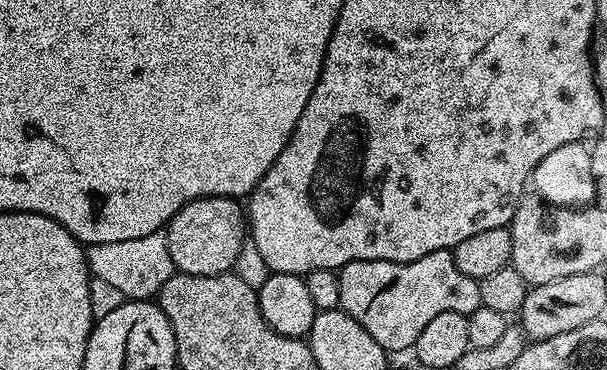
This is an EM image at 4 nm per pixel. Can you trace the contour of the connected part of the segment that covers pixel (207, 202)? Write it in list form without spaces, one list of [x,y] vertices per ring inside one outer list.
[[[206,196],[189,202],[172,218],[165,231],[176,269],[194,276],[232,271],[237,254],[241,254],[241,246],[249,236],[244,209],[238,199],[229,196]]]

